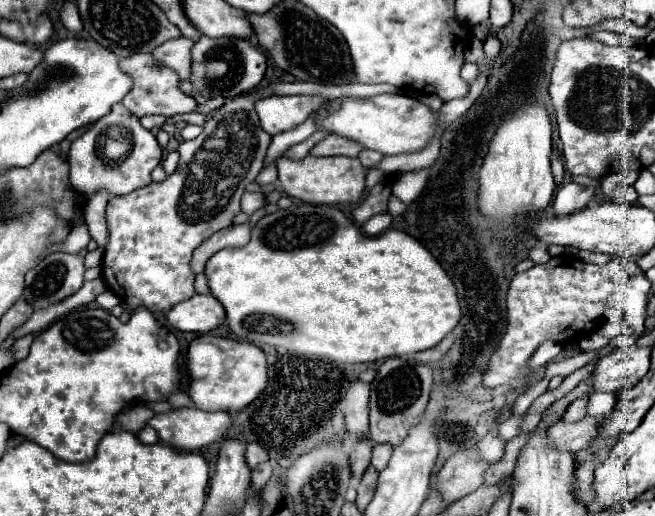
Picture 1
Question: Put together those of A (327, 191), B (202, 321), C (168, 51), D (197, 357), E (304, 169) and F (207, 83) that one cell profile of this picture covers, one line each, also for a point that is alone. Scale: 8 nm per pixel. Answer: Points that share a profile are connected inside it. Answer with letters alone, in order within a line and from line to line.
A E
B
C
D
F

